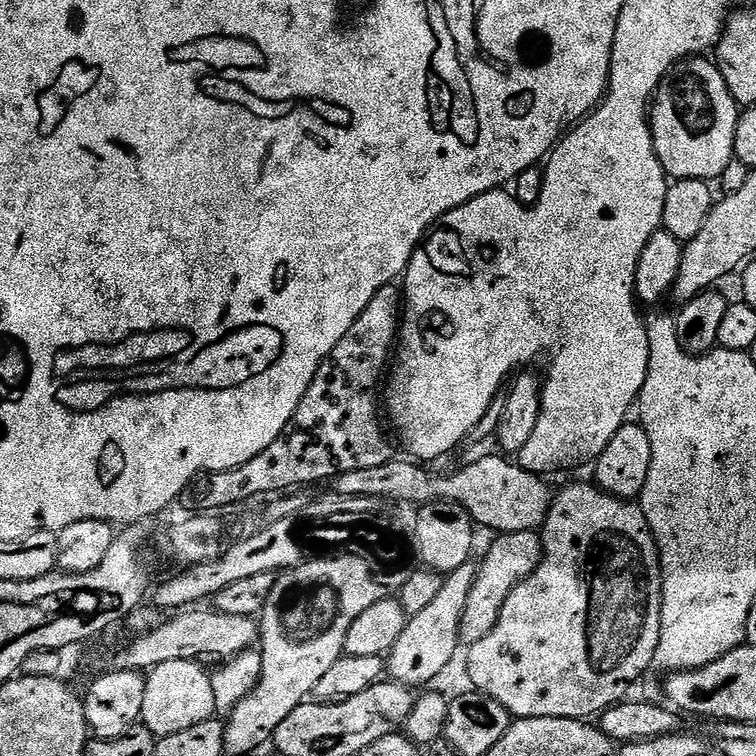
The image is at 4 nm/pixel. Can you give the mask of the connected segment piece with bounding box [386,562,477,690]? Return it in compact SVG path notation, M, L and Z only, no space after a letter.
M469 562L458 566L458 570L447 573L441 592L431 600L430 606L425 606L419 614L408 618L407 626L402 634L398 634L398 642L394 642L386 657L386 672L393 681L416 690L421 686L431 685L438 679L446 662L453 657L454 650L461 644L462 612L466 610L466 600L470 598L470 586L474 586L476 581L476 569L477 565Z

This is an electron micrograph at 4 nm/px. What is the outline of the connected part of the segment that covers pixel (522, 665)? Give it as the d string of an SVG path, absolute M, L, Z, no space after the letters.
M595 483L568 484L561 492L555 493L548 517L542 525L544 541L544 559L525 580L506 598L506 606L502 606L502 614L498 614L498 622L482 642L471 644L470 677L473 678L475 691L494 698L494 702L502 702L506 710L514 718L570 718L587 721L599 717L601 712L621 703L629 695L632 683L652 668L652 659L658 650L660 637L660 619L662 618L662 574L660 573L660 552L656 548L656 539L652 537L650 526L646 522L646 514L639 503L622 500L618 496L610 496Z

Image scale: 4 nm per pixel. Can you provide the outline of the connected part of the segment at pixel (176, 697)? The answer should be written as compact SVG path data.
M194 660L162 662L162 666L147 673L140 719L143 727L150 729L153 736L159 738L178 734L178 730L190 730L190 726L198 726L198 722L213 719L216 707L212 677L200 667Z

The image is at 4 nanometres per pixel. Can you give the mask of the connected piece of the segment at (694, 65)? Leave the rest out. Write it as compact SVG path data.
M689 58L681 60L669 72L668 77L658 86L656 95L650 101L650 123L654 148L662 162L665 172L672 180L719 181L720 176L730 166L735 157L734 134L738 130L741 109L726 86L719 67L708 58Z

